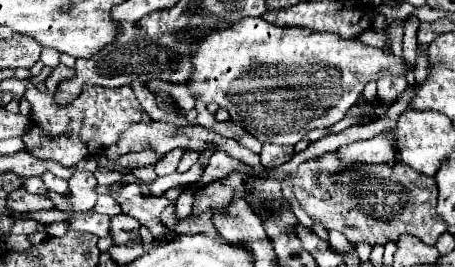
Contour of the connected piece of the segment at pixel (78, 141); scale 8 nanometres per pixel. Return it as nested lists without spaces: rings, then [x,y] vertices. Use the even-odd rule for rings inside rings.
[[[24,80],[24,84],[26,84],[24,98],[34,108],[32,126],[22,136],[24,148],[32,152],[32,146],[36,146],[34,154],[38,158],[56,160],[66,168],[72,168],[82,158],[88,158],[96,154],[96,151],[97,154],[101,154],[104,149],[116,144],[120,134],[126,131],[130,124],[150,120],[150,116],[140,108],[130,86],[122,86],[122,88],[84,86],[74,102],[70,102],[68,106],[60,106],[54,102],[50,92],[38,92],[30,80]],[[48,120],[52,120],[50,126]]]

